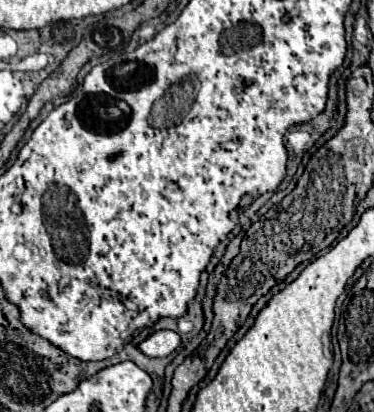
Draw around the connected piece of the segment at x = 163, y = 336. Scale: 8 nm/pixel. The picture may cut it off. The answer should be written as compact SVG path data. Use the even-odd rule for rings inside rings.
M157 331L153 333L149 339L145 339L139 349L145 353L145 355L151 355L151 357L167 357L171 355L175 349L173 349L173 331Z

